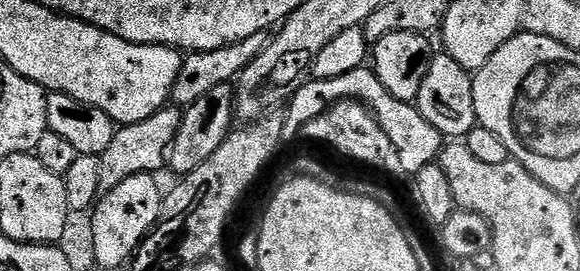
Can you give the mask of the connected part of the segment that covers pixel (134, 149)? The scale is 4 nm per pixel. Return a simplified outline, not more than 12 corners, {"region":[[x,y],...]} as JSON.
{"region":[[182,112],[123,124],[100,156],[100,193],[168,164]]}

